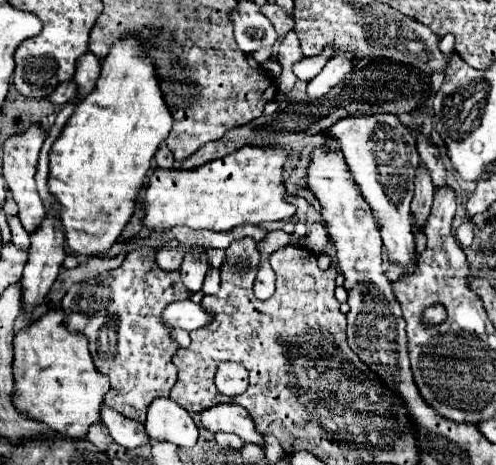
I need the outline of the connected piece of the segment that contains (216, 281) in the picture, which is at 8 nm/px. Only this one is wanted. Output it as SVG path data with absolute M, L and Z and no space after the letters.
M210 267L210 269L208 269L208 275L206 275L206 279L204 279L202 291L204 291L206 295L212 295L212 293L218 291L218 287L220 287L220 271L214 269L214 267Z

